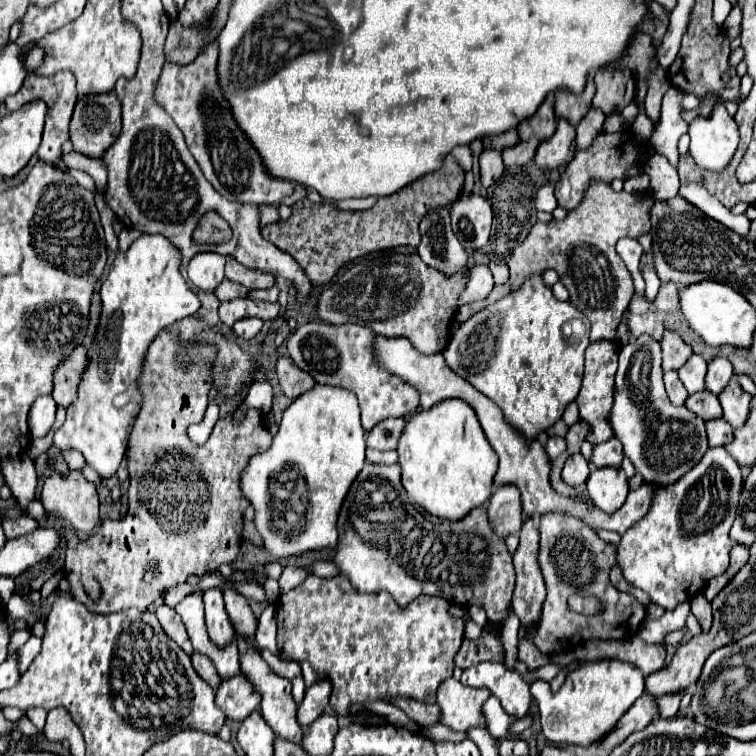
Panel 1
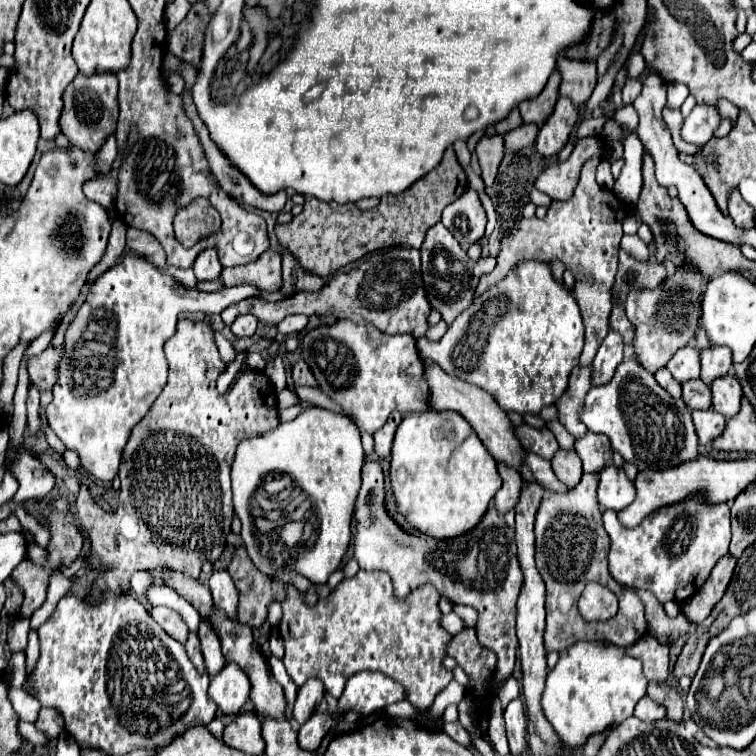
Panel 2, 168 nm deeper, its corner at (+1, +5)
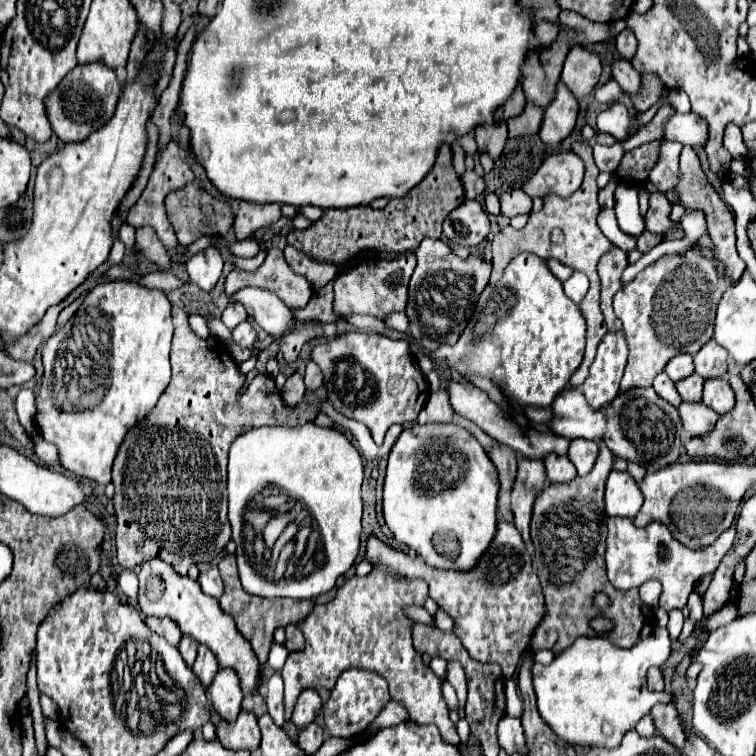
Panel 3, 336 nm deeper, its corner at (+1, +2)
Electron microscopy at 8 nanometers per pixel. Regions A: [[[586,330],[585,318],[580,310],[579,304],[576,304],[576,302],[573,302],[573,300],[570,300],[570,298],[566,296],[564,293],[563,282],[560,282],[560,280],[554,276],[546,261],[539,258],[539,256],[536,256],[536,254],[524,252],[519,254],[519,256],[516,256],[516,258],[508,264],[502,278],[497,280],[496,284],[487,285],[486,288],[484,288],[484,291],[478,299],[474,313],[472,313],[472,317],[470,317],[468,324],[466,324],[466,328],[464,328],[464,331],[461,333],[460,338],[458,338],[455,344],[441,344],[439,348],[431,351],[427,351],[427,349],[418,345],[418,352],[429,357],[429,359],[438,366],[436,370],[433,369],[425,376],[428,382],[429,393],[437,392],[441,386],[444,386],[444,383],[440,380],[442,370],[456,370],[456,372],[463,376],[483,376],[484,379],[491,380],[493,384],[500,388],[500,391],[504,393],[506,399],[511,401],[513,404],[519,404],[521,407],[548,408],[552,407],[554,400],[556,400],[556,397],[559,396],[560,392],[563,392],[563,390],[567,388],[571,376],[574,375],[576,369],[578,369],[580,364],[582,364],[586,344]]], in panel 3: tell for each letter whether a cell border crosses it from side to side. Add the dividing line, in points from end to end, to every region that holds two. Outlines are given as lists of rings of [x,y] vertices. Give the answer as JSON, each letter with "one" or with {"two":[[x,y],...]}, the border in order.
{"A":"one"}

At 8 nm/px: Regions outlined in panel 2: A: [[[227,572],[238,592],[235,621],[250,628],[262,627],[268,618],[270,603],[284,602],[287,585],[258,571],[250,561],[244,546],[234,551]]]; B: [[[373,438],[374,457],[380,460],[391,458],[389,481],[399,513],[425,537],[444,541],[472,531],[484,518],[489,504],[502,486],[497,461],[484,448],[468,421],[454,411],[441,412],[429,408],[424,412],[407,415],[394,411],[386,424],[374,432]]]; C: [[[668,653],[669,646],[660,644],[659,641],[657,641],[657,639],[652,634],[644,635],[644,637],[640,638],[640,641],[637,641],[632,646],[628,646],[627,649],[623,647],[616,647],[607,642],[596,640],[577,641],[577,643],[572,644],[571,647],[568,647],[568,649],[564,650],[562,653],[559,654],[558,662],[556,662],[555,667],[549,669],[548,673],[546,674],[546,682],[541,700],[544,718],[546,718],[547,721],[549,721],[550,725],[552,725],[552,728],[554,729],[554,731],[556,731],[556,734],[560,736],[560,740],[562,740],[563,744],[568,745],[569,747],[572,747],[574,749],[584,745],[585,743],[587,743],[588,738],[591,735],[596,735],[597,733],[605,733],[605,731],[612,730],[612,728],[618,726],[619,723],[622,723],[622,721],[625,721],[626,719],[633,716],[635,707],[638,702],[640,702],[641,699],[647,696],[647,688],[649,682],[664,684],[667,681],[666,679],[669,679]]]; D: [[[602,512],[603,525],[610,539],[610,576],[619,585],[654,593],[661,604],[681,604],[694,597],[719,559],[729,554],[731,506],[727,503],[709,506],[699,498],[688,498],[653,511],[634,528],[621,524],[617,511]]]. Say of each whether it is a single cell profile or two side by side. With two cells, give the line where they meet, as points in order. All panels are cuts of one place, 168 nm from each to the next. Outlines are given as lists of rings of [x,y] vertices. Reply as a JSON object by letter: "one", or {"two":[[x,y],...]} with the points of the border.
{"A":"one","B":{"two":[[404,415],[395,428],[390,449],[391,457]]},"C":{"two":[[625,649],[641,661],[642,672],[649,681]]},"D":"one"}

